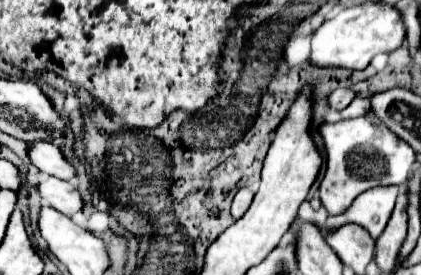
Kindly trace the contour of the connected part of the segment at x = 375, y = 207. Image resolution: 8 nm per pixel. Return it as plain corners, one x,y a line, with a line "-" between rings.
398,186
370,188
364,194
360,194
360,198
356,198
352,210
346,210
340,216
330,216
326,222
326,230
354,222
366,228
372,234
372,238
378,238
388,224
396,196
398,196

